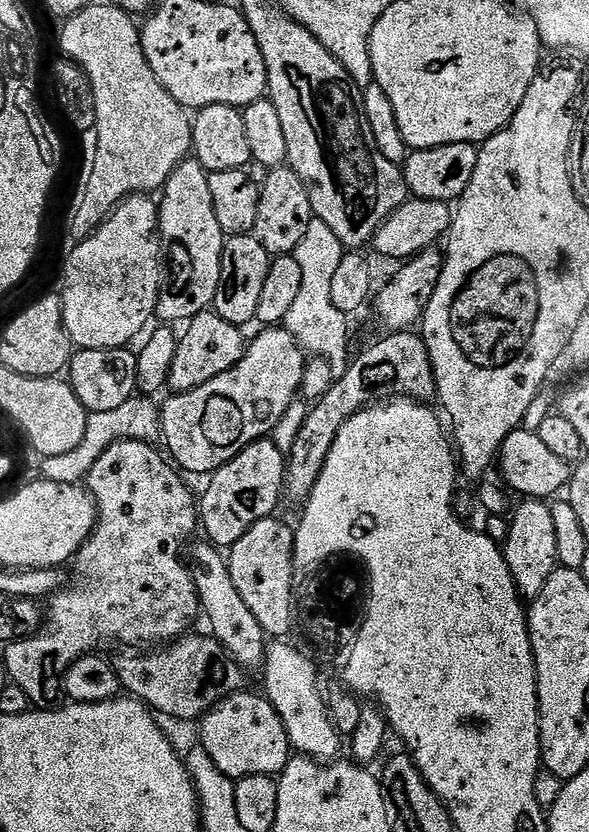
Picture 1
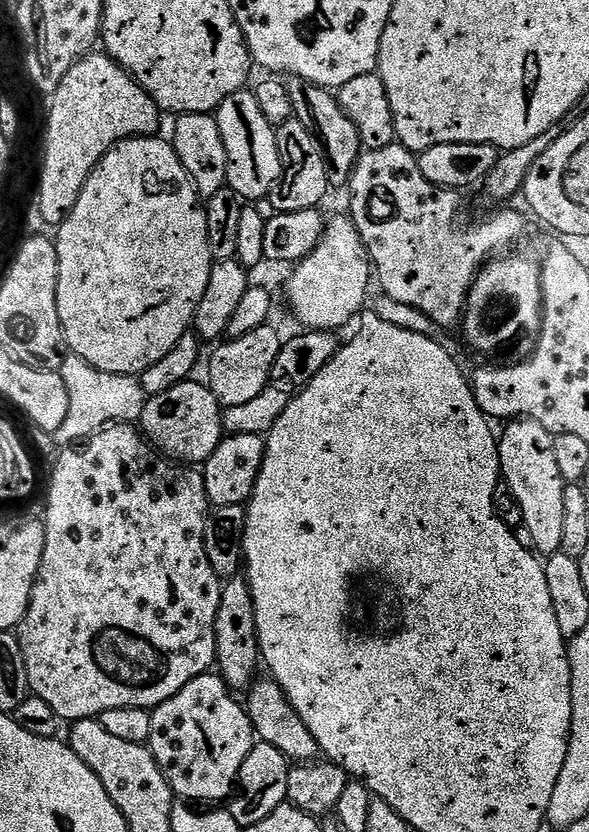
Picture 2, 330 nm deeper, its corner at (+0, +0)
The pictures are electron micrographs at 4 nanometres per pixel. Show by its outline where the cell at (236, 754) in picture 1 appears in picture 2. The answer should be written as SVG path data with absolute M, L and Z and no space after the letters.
M205 674L182 686L174 698L151 709L152 721L147 746L172 788L173 795L181 801L224 800L228 795L233 795L242 762L246 762L246 754L250 754L254 743L252 719L248 717L245 705L235 699L239 700L219 674Z

